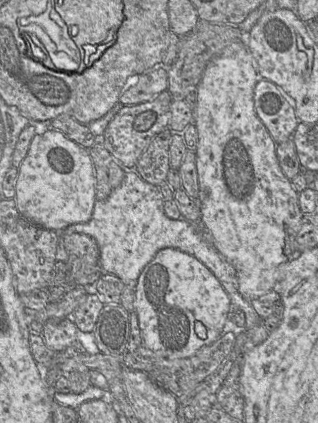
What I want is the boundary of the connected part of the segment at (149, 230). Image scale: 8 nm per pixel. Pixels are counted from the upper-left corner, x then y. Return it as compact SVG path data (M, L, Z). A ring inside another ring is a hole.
M126 170L121 185L103 201L96 200L90 220L86 223L70 225L60 233L56 250L56 261L66 262L68 254L62 237L65 234L82 233L91 236L98 244L100 265L103 273L119 277L125 286L135 287L136 281L143 268L154 258L156 253L164 248L175 248L201 261L219 280L227 292L233 307L241 309L245 315L247 340L242 347L245 354L264 342L268 332L263 320L255 312L251 303L238 290L234 268L218 253L214 246L202 239L195 225L181 218L170 219L164 212L164 199L158 186L146 182L133 170Z

